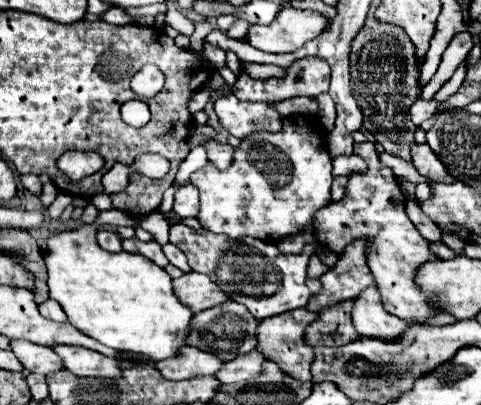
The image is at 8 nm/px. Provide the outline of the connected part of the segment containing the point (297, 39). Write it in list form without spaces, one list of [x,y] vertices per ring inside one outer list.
[[[286,6],[272,24],[252,24],[248,28],[248,44],[262,52],[296,52],[308,40],[316,38],[326,26],[326,18],[318,12]]]

